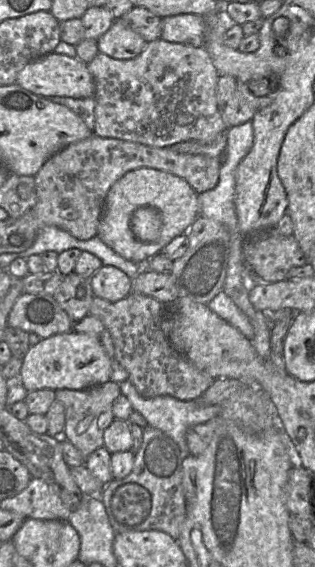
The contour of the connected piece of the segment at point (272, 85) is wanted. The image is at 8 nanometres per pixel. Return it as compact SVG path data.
M272 73L268 79L269 93L256 96L247 84L229 75L221 75L217 82L217 106L227 128L250 121L255 113L270 105L275 99L280 77Z

